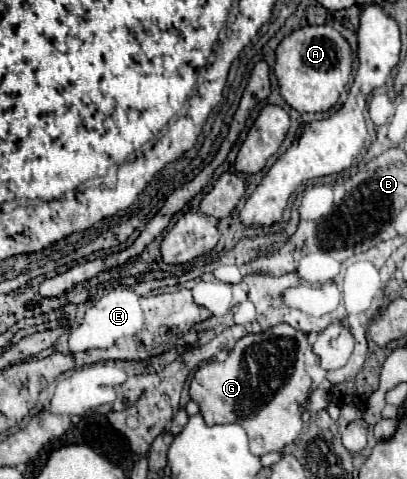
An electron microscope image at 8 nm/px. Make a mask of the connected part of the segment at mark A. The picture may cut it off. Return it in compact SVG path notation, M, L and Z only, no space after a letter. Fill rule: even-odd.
M307 26L283 38L277 46L275 76L281 96L297 112L327 112L333 108L347 86L353 68L349 42L331 26Z

